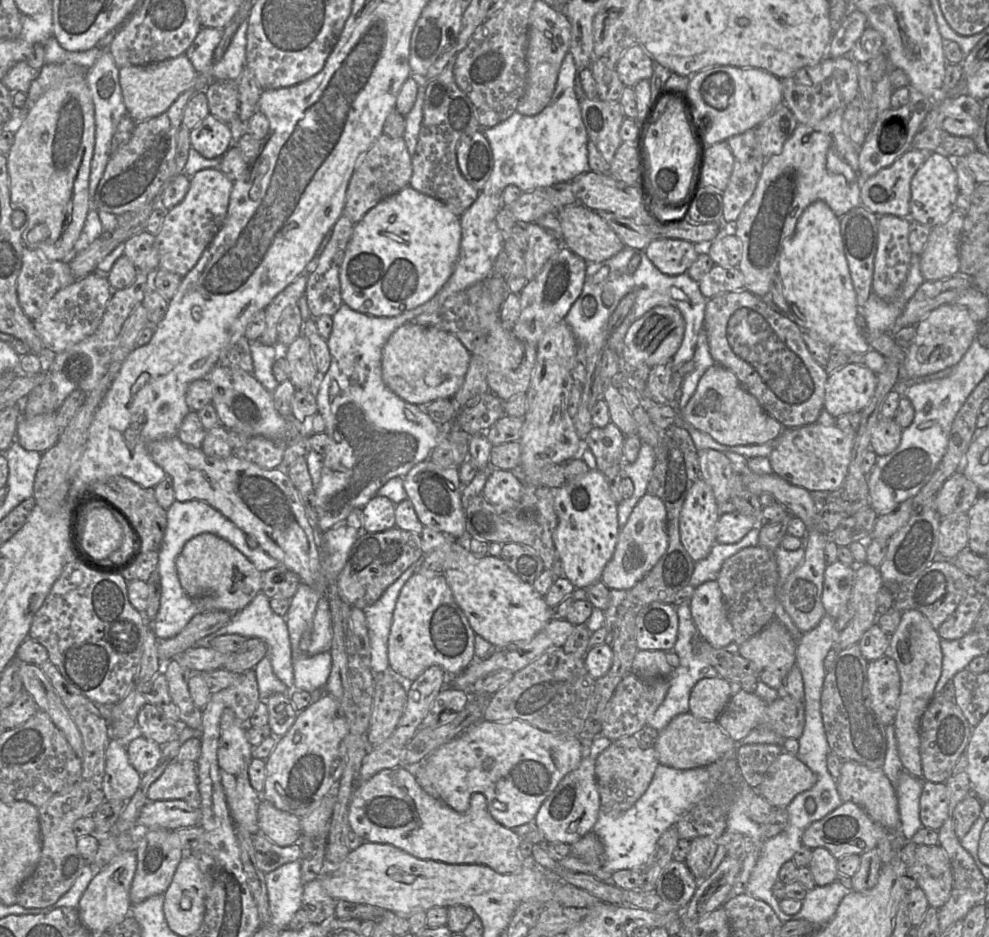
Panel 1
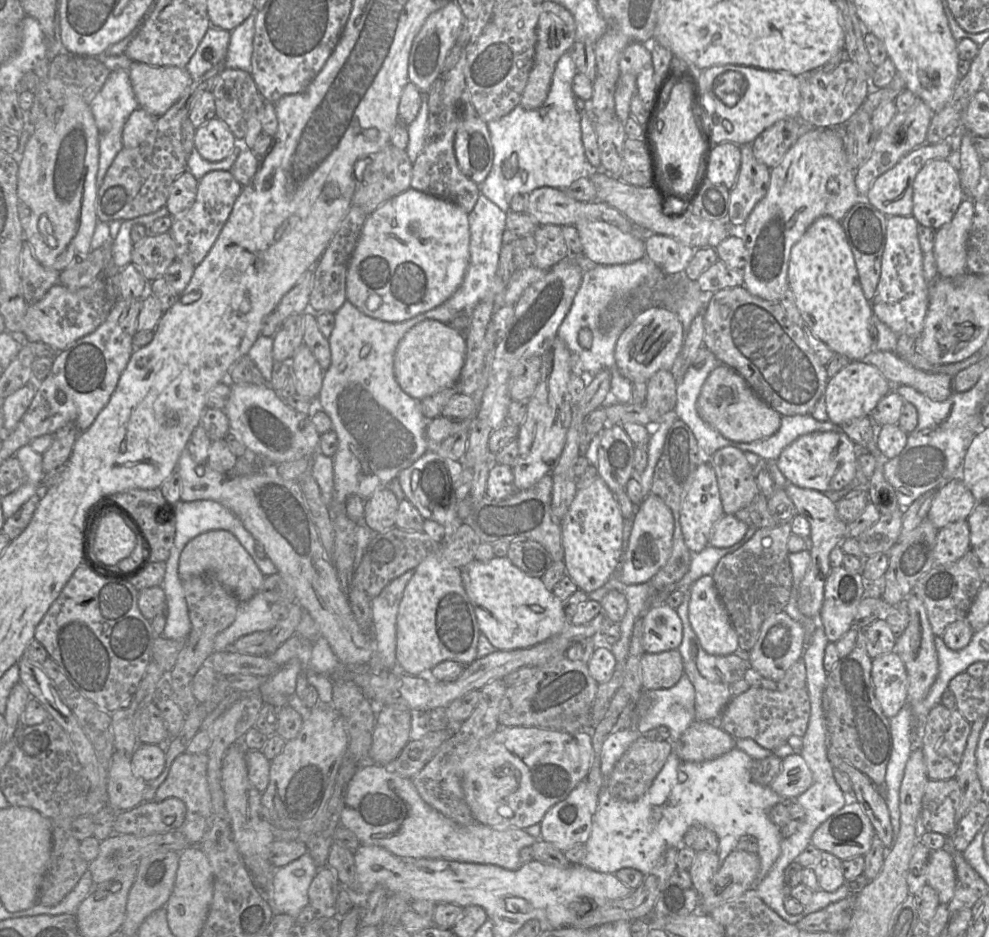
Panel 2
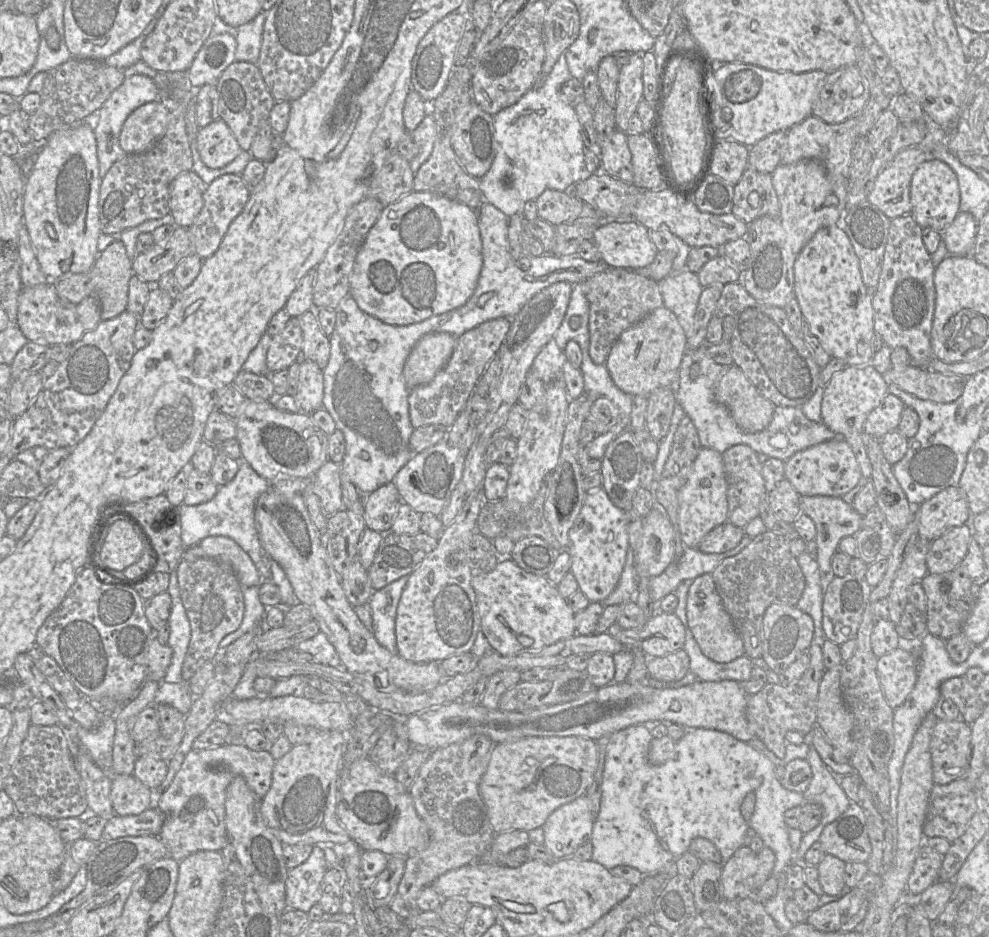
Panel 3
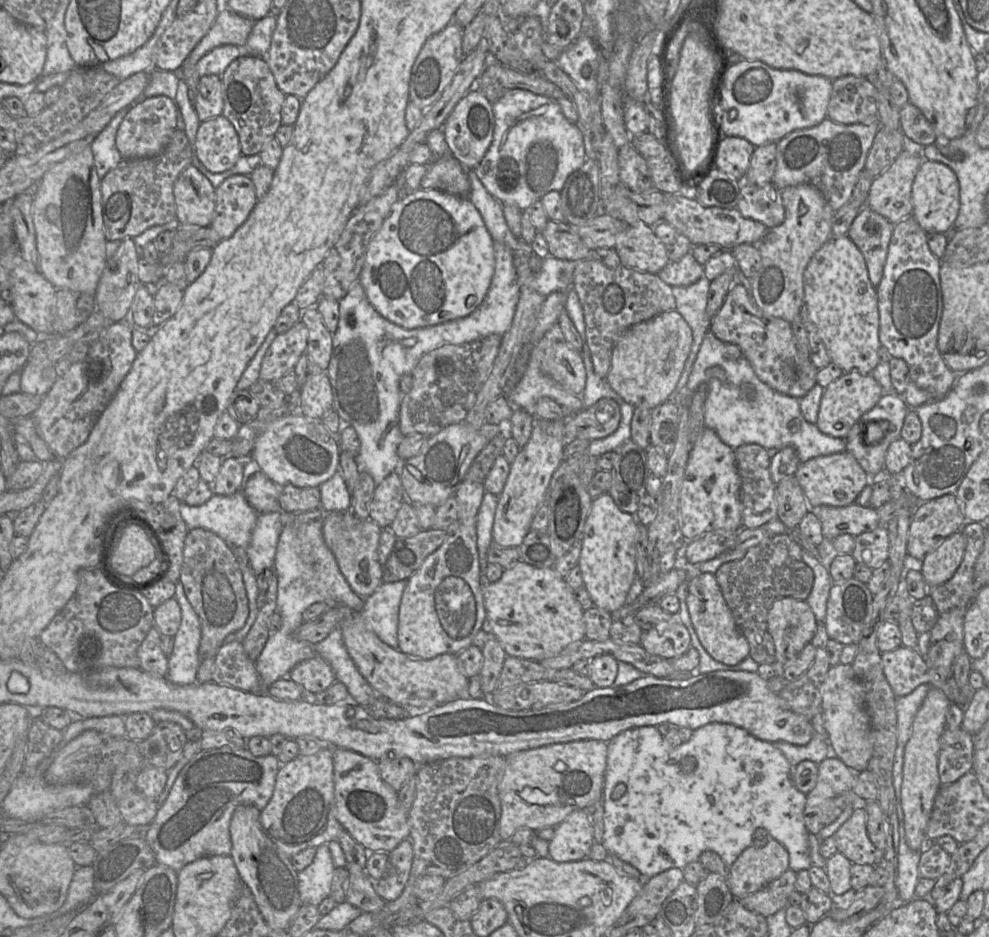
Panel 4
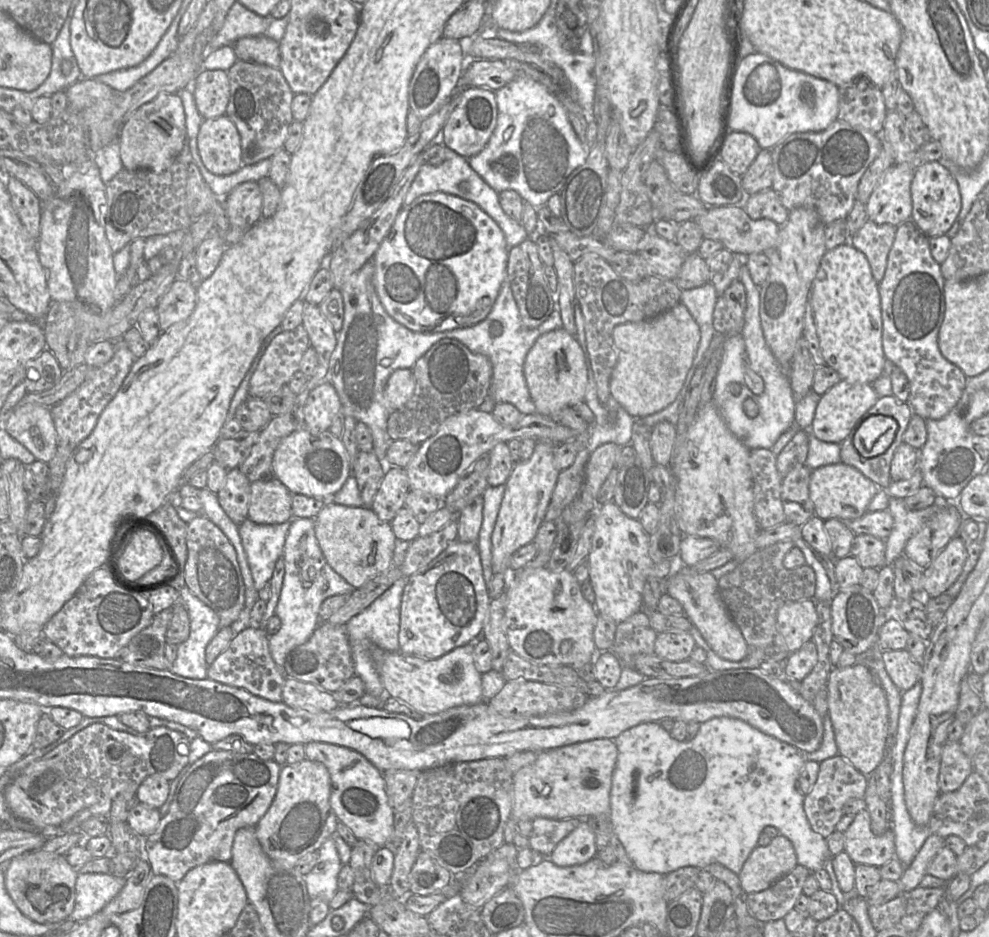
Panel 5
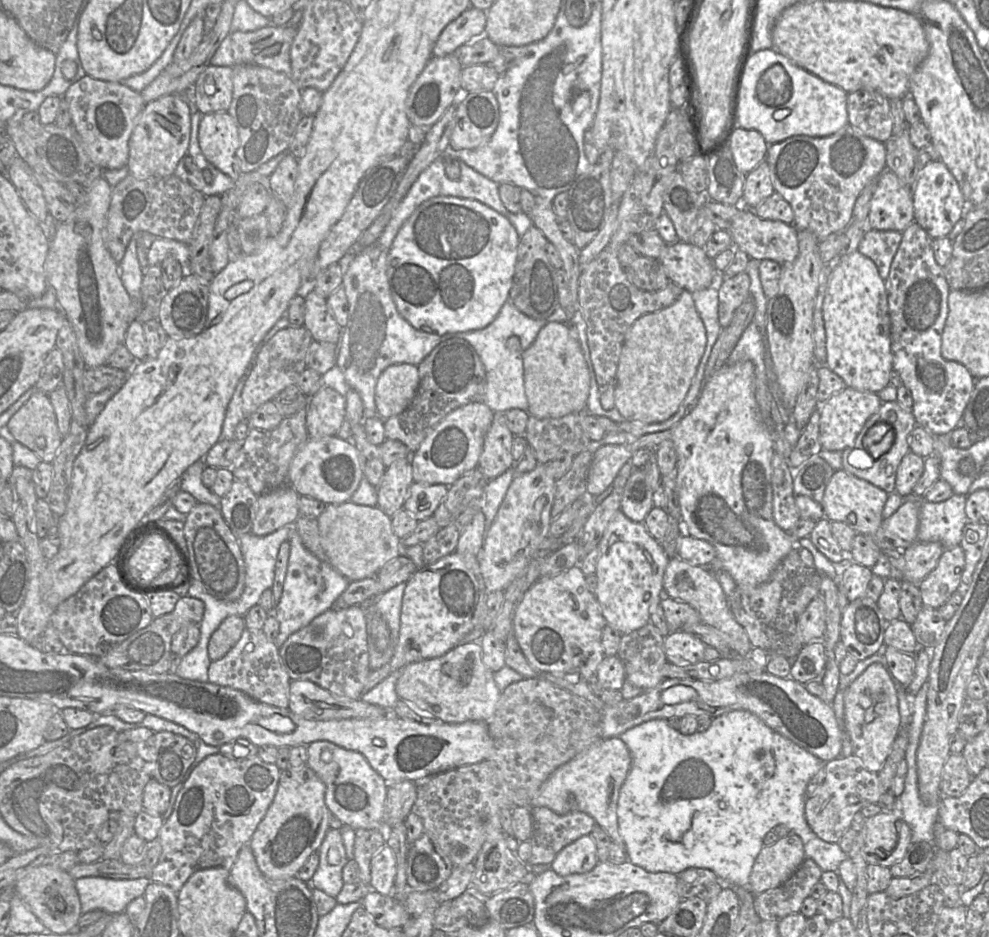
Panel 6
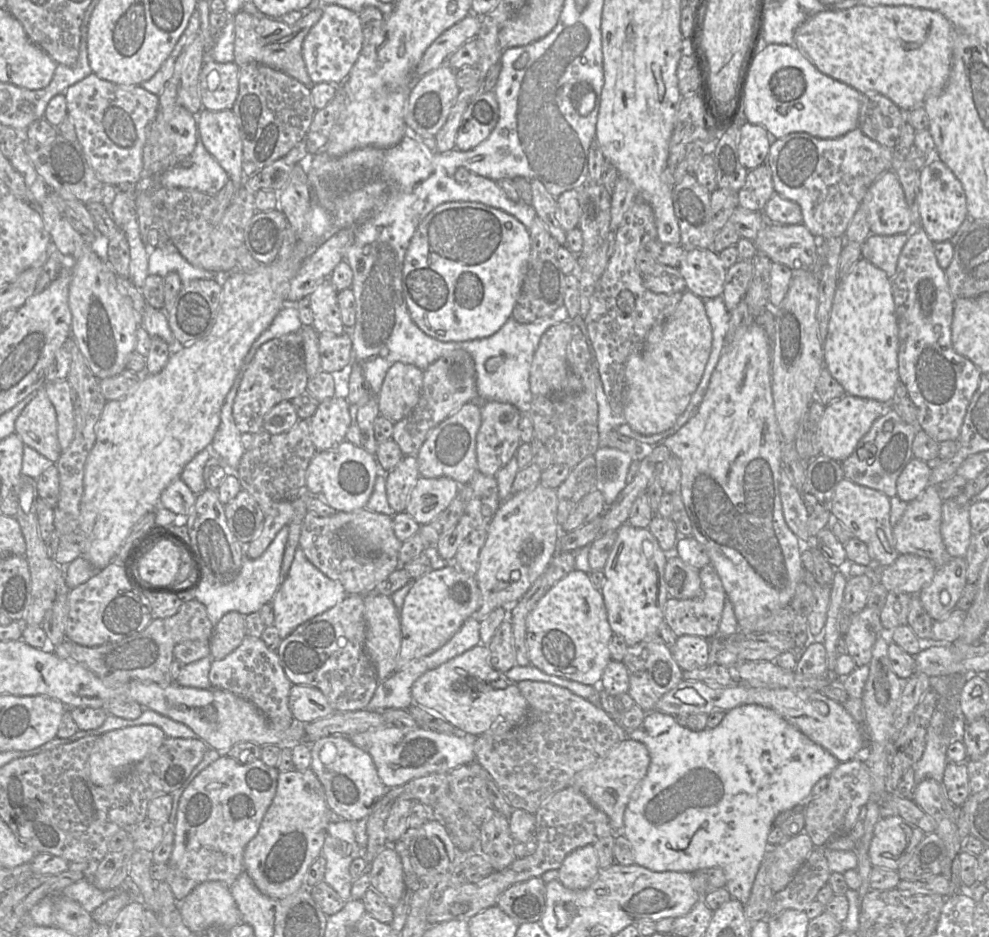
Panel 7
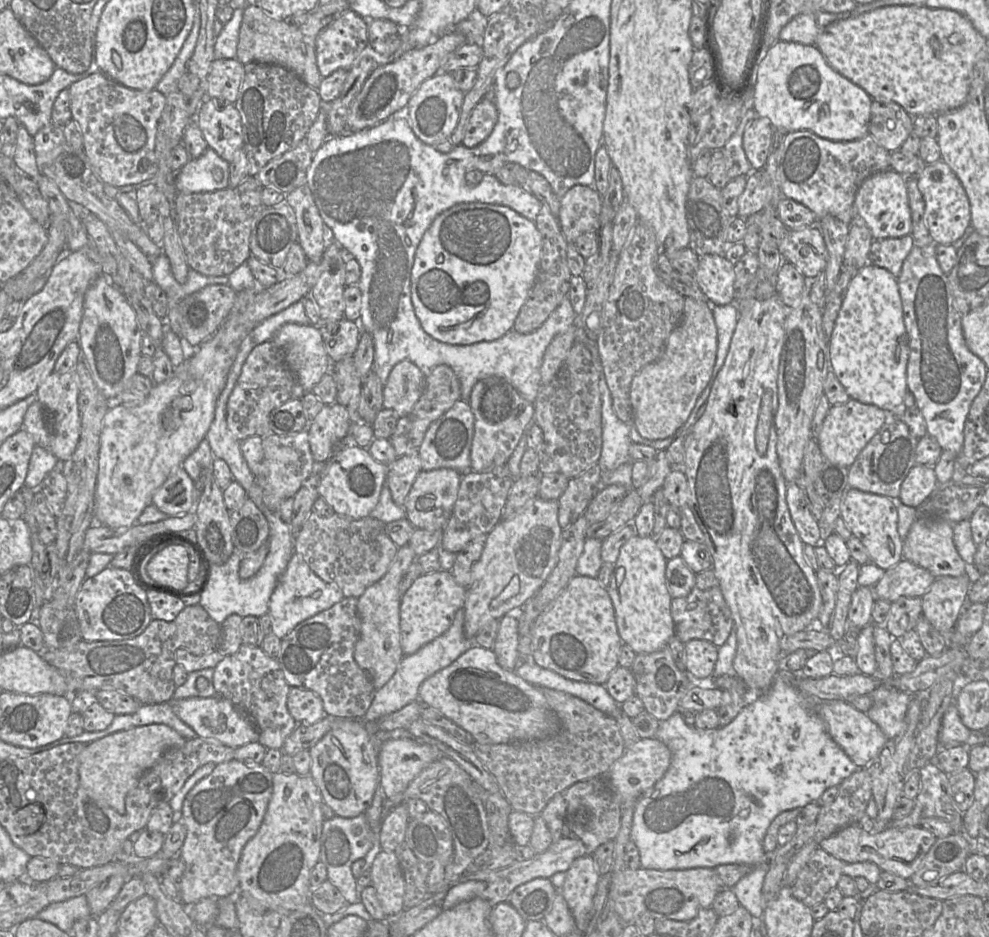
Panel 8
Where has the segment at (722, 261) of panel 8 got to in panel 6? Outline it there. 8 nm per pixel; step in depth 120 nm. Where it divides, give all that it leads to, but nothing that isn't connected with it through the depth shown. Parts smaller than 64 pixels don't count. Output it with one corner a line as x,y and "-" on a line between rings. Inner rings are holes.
677,241
667,244
658,259
671,282
689,292
713,286
719,272
704,247

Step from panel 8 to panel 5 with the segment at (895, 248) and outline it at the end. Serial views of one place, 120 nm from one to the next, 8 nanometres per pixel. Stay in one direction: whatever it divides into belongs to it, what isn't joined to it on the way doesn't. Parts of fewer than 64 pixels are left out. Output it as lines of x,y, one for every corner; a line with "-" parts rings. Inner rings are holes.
867,220
863,227
850,238
849,243
865,255
878,284
884,278
888,254
894,243
895,235
895,226
878,225

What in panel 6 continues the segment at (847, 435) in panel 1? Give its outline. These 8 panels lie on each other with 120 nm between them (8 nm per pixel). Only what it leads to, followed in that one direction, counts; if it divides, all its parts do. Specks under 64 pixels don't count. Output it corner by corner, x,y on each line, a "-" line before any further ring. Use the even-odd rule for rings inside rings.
843,469
836,470
824,492
822,508
824,517
831,522
842,522
856,533
873,537
881,526
882,511
888,498
881,488
860,479

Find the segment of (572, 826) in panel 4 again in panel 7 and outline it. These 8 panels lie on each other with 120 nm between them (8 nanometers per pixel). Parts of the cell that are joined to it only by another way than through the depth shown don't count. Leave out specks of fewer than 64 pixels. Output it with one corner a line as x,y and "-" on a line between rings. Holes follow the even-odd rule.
590,844
566,856
558,869
558,880
567,889
585,889
594,882
599,870
596,850

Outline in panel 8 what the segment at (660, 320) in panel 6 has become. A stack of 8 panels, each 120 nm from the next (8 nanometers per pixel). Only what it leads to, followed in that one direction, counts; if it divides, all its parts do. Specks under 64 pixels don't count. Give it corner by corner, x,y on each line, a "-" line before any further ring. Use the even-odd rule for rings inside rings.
684,299
683,316
668,337
661,356
632,379
632,424
648,440
672,436
688,420
697,399
708,385
717,354
717,329
710,302

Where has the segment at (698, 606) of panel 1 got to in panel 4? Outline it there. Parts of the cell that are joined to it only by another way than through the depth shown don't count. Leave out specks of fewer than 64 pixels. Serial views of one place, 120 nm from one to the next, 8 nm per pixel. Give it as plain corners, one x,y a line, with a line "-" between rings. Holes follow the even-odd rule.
701,573
690,580
686,604
699,641
714,660
736,665
749,656
749,644
737,628
714,574

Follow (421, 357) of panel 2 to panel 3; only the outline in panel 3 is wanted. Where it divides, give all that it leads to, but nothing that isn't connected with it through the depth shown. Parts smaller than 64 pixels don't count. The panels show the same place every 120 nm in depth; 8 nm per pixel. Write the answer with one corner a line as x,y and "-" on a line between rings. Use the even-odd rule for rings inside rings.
434,332
423,336
413,347
403,369
407,387
411,390
429,383
448,363
457,337

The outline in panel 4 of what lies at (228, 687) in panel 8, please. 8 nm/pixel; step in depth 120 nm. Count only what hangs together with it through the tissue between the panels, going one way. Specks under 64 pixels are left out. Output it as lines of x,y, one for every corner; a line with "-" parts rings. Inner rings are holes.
242,641
222,644
218,649
212,681
246,692
266,693
262,691
255,662
246,654

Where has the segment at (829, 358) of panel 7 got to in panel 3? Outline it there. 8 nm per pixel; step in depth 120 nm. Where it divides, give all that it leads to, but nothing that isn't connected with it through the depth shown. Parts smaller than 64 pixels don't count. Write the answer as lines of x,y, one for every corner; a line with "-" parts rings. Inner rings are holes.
841,224
818,230
799,253
794,264
794,295
811,333
831,357
843,360
847,366
863,366
871,362
875,334
872,295
863,282
858,257

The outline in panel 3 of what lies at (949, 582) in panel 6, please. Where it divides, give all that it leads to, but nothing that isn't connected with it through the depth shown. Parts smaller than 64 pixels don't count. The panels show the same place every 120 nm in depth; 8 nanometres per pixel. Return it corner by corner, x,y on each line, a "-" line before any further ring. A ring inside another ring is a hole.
963,524
930,542
926,559
928,573
942,574
955,569
965,558
971,538
970,524

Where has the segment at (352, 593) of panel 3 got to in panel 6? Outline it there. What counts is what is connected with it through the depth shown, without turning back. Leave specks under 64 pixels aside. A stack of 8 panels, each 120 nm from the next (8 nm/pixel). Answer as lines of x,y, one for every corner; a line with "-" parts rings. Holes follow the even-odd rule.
350,501
327,504
317,522
327,562
350,582
374,577
385,564
401,554
401,539
393,532
391,517
378,506

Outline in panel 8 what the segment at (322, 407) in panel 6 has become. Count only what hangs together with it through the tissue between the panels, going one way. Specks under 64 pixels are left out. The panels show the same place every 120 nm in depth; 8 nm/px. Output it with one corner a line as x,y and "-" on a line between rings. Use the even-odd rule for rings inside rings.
338,402
322,408
308,427
310,450
316,463
327,462
340,451
340,442
346,437
349,426
348,412

